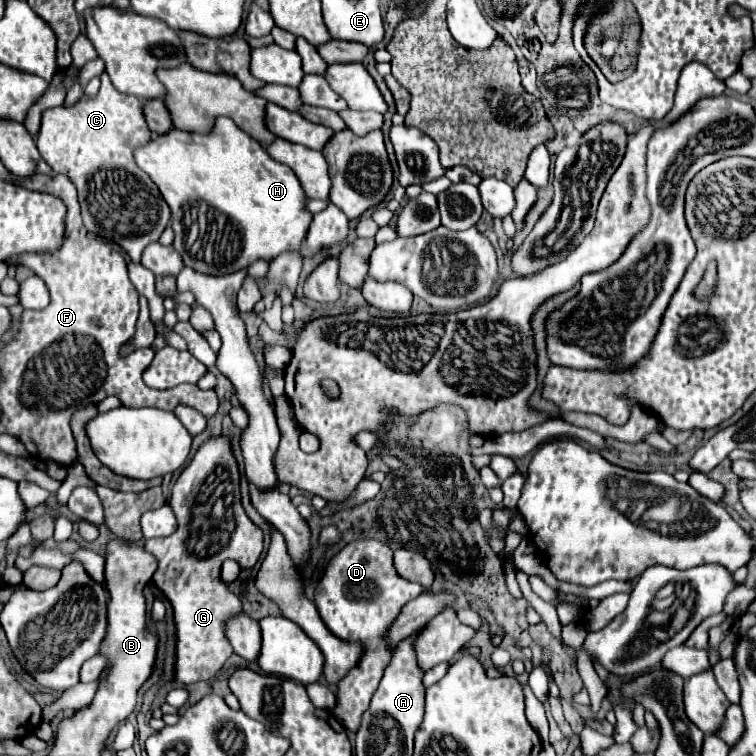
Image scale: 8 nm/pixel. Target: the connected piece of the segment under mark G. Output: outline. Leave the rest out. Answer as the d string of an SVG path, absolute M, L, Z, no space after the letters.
M218 434L210 436L192 456L192 460L186 464L186 468L180 472L174 488L170 506L176 512L178 518L178 530L172 536L166 538L152 538L144 542L144 548L152 552L158 560L158 570L154 572L156 586L164 592L164 596L174 606L174 620L176 620L176 682L192 684L200 680L210 680L214 674L224 666L224 662L232 656L232 644L226 638L226 622L232 616L238 616L242 612L242 602L236 594L230 594L226 590L226 584L220 578L220 566L226 558L236 560L242 568L250 568L258 562L262 552L262 530L252 524L252 520L246 516L242 508L240 498L240 470L238 462L232 452L232 442L228 436Z

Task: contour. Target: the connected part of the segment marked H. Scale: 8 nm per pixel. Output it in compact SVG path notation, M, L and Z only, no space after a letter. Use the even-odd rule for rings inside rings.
M222 116L216 118L214 130L210 134L192 134L192 132L172 130L164 136L154 136L152 142L148 142L148 146L140 146L140 150L136 150L134 158L136 158L136 164L160 188L164 200L172 210L170 226L176 232L174 248L182 254L186 266L196 268L204 274L222 276L222 274L244 270L256 260L270 262L282 252L302 248L302 242L306 240L306 234L314 216L306 208L308 196L302 192L302 186L296 174L288 166L276 162L266 152L266 148L262 148L244 130L240 130L234 124L234 120L222 118ZM194 202L204 202L204 206L208 208L208 214L206 214L206 228L200 228L200 238L196 240L196 244L188 244L188 230L184 228L184 210ZM232 224L238 226L242 232L240 252L232 252Z

